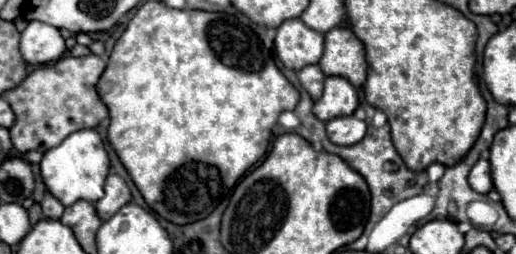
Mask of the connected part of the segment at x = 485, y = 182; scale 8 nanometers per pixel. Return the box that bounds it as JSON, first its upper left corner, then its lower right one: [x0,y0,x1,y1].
[469,157,493,193]

